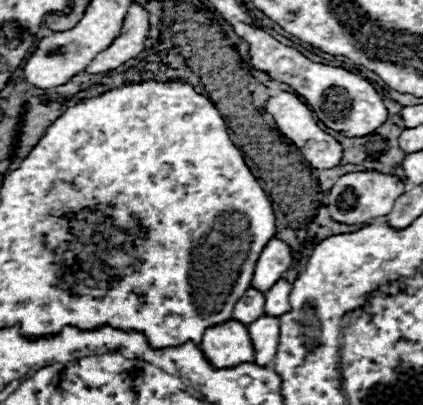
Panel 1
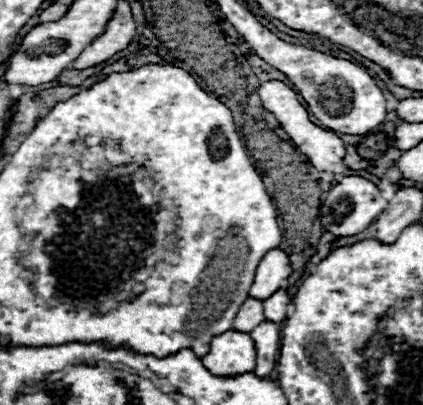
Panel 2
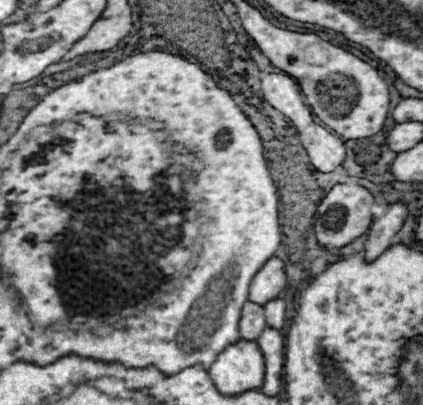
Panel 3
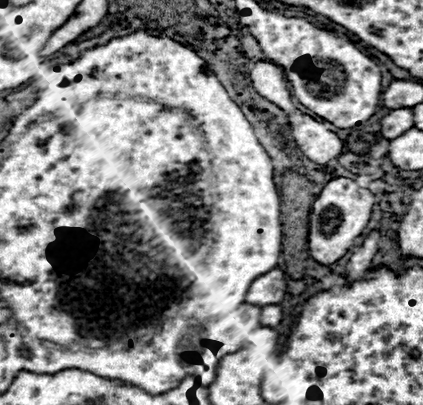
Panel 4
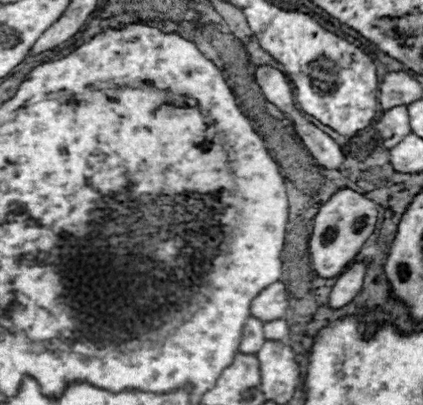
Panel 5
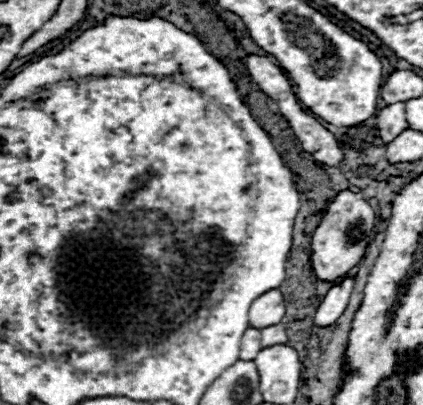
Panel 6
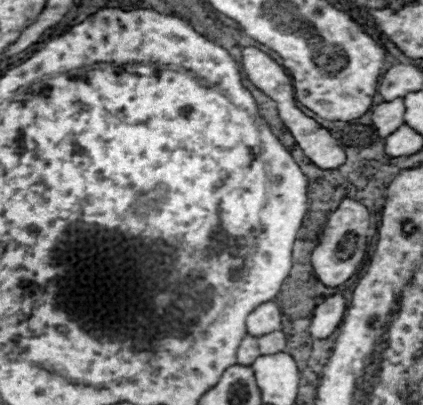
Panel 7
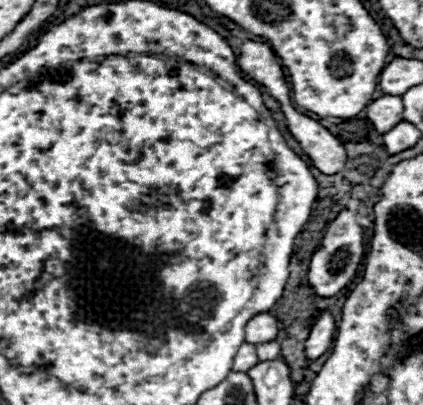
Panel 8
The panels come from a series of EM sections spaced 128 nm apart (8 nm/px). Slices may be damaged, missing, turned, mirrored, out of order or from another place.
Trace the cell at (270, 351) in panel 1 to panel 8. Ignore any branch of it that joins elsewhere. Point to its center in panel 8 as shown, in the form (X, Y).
(274, 391)

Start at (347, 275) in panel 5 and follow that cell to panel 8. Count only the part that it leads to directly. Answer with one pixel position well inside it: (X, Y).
(321, 339)

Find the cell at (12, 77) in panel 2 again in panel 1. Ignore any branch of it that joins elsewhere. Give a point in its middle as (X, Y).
(61, 55)

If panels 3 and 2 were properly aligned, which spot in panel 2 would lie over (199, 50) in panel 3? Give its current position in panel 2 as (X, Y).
(192, 50)

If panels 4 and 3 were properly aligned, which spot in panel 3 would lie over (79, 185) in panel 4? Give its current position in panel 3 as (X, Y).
(73, 178)

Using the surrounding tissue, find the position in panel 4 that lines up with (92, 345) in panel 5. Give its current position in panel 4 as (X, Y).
(94, 351)

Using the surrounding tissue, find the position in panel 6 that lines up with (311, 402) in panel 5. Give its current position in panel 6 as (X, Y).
(309, 400)

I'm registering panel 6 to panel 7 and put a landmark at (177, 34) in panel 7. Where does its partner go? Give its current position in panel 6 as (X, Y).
(177, 34)

